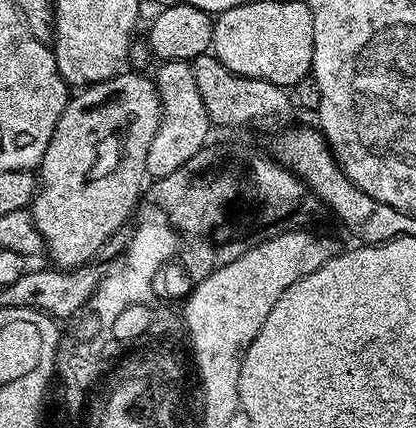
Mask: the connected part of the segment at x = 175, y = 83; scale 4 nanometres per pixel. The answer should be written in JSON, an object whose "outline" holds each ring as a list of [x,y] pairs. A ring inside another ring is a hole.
{"outline":[[[168,59],[158,64],[159,72],[153,75],[161,105],[161,121],[157,133],[153,133],[153,145],[149,145],[149,157],[145,157],[145,169],[152,180],[169,177],[189,161],[202,148],[208,146],[207,134],[213,131],[211,119],[205,113],[201,93],[193,78],[193,69],[185,59]]]}

